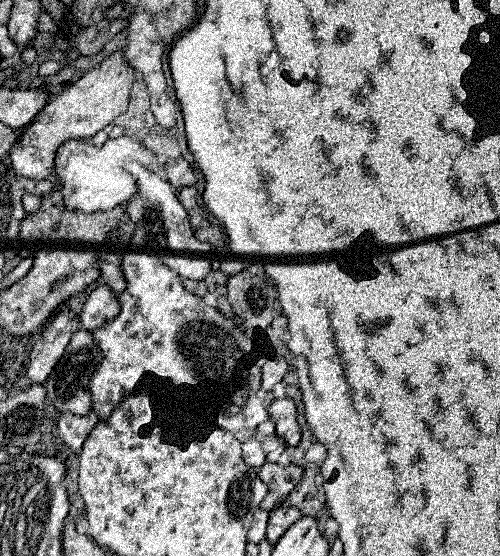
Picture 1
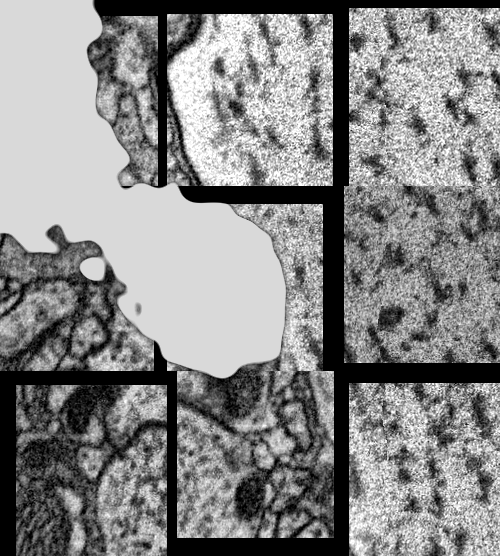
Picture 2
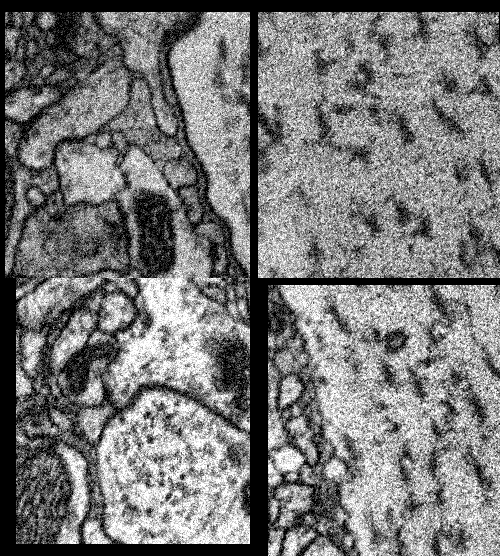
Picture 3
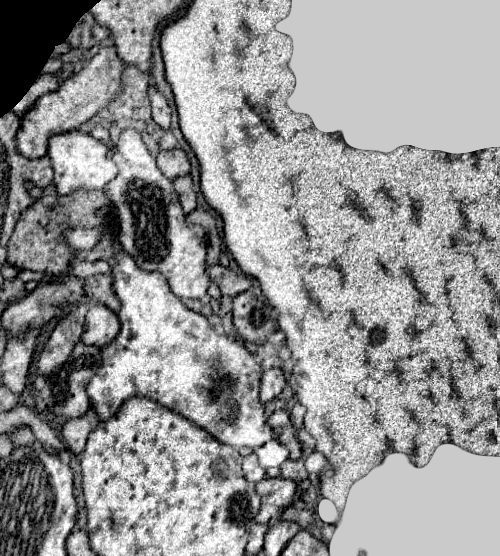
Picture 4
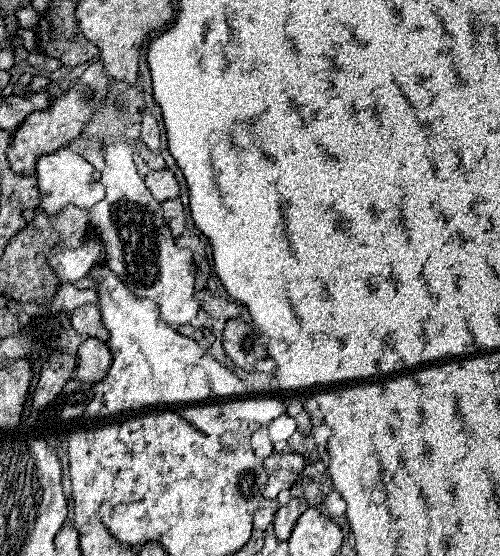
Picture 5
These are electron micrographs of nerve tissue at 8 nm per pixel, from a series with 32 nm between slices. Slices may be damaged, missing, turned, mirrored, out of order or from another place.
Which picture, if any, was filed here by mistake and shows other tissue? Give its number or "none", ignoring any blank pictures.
none

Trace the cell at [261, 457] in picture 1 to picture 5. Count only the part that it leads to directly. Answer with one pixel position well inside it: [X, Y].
[262, 446]

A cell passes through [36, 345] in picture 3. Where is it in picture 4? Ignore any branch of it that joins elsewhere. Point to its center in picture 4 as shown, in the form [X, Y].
[10, 371]

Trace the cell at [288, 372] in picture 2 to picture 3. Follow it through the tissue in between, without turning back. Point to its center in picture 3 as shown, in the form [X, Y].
[291, 388]

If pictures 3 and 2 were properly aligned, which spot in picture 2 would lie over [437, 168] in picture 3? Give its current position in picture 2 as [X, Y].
[444, 154]

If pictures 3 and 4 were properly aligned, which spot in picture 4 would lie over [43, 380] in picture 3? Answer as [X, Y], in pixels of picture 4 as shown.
[27, 393]

